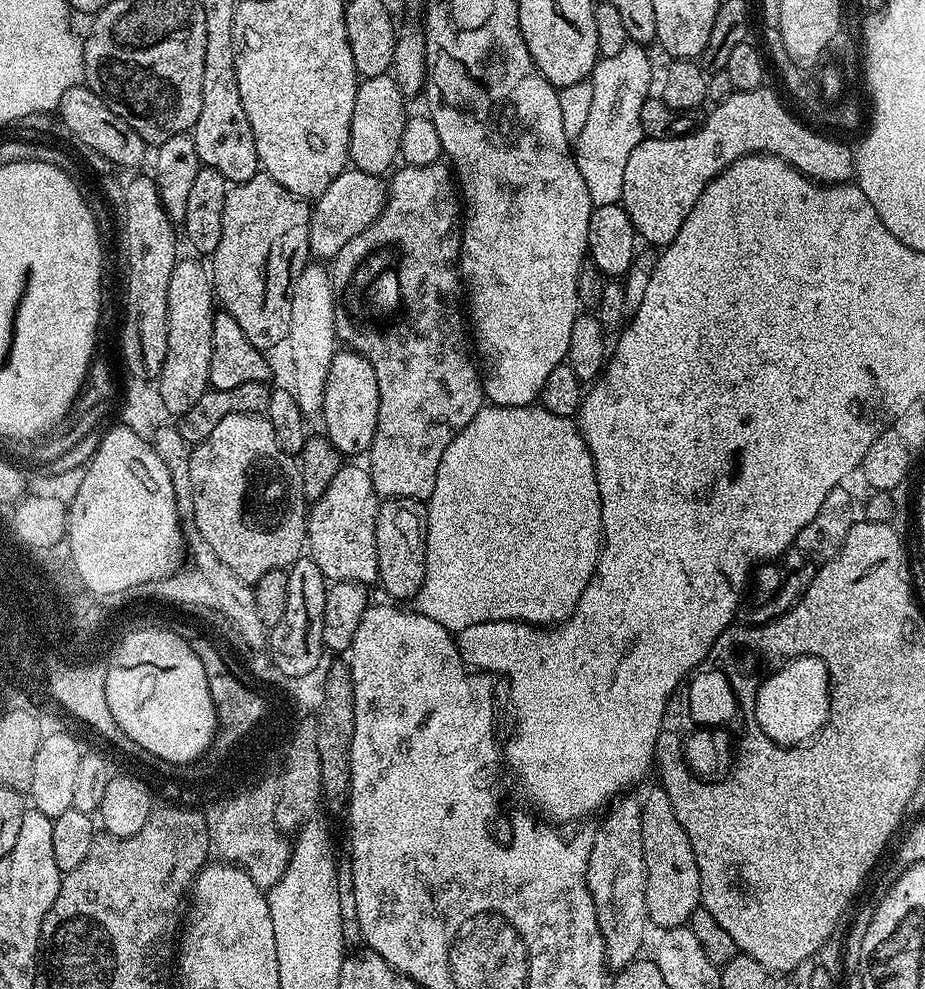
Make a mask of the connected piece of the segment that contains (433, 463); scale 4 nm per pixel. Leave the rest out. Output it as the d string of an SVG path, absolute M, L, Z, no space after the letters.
M444 162L430 166L400 166L391 173L391 176L392 180L387 181L388 202L384 205L382 214L369 228L362 230L362 234L350 238L350 242L346 242L346 246L342 246L342 250L331 261L332 285L342 305L342 310L336 313L336 339L359 356L365 356L370 366L374 366L374 378L378 378L378 426L374 434L374 442L368 447L366 453L366 459L368 459L366 467L377 497L410 498L427 502L434 494L434 482L438 474L438 466L442 462L442 454L446 454L446 446L450 446L450 442L457 434L480 413L481 408L485 407L486 397L481 373L473 357L472 360L468 357L469 341L468 344L464 341L466 316L462 311L462 281L459 269L462 204L458 199L458 184L454 179L453 169Z

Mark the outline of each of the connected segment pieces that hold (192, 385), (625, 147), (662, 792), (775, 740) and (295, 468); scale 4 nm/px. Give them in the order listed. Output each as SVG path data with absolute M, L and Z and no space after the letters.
M177 259L174 274L170 274L170 287L166 290L166 310L166 358L162 362L158 385L169 417L179 418L210 388L210 342L214 338L218 301L209 269L205 265L203 268L196 260Z
M630 42L610 58L600 56L592 67L590 114L587 115L586 126L574 139L574 155L595 206L620 203L626 158L630 158L630 150L645 139L640 119L642 102L649 100L651 92L648 91L652 88L652 60L648 51L645 45Z
M655 786L649 790L645 796L642 796L640 809L642 810L642 850L646 858L646 910L648 911L648 919L653 925L657 924L657 929L666 928L683 928L691 921L694 910L701 907L700 902L700 867L696 861L694 850L690 846L690 838L686 834L686 830L682 830L682 822L678 822L678 818L674 814L674 806L670 806L670 798L666 794L666 790L662 786Z
M798 656L781 663L755 691L752 715L760 734L777 747L799 747L824 728L829 720L829 670L824 660Z
M230 414L230 418L222 418L218 426L214 426L211 432L201 444L195 445L190 452L190 482L192 483L192 497L194 498L194 510L192 511L192 520L196 529L214 546L214 554L218 556L238 576L248 584L255 585L262 574L269 570L285 570L292 567L292 563L299 560L306 552L306 537L308 534L308 510L309 501L305 500L302 494L302 478L300 477L299 463L293 457L283 452L282 446L278 444L278 438L275 437L274 427L268 421L267 415L251 416L250 414Z

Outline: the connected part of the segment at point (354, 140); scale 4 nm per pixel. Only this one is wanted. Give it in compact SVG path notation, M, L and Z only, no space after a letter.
M390 74L369 80L361 79L357 83L354 118L350 118L350 142L348 143L351 167L362 170L366 174L383 177L397 163L402 146L402 130L410 115L409 109L404 109L404 104L406 104L406 98L398 82Z

